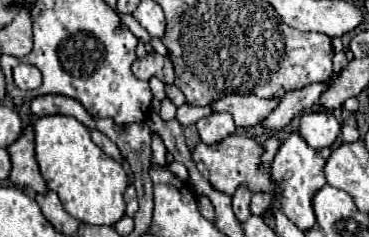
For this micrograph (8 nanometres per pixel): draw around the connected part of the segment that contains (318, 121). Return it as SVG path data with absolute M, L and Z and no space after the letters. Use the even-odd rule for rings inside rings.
M307 112L301 116L301 136L313 150L329 148L341 134L341 124L331 112Z

